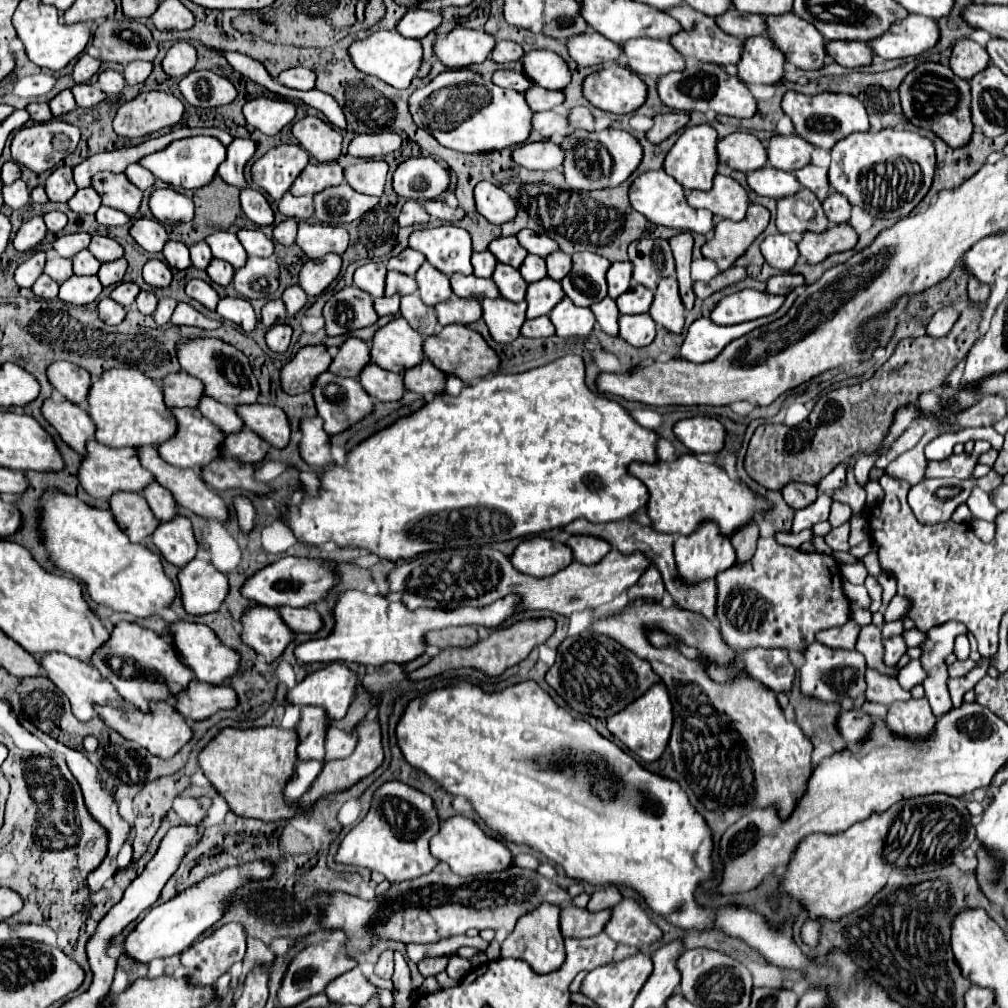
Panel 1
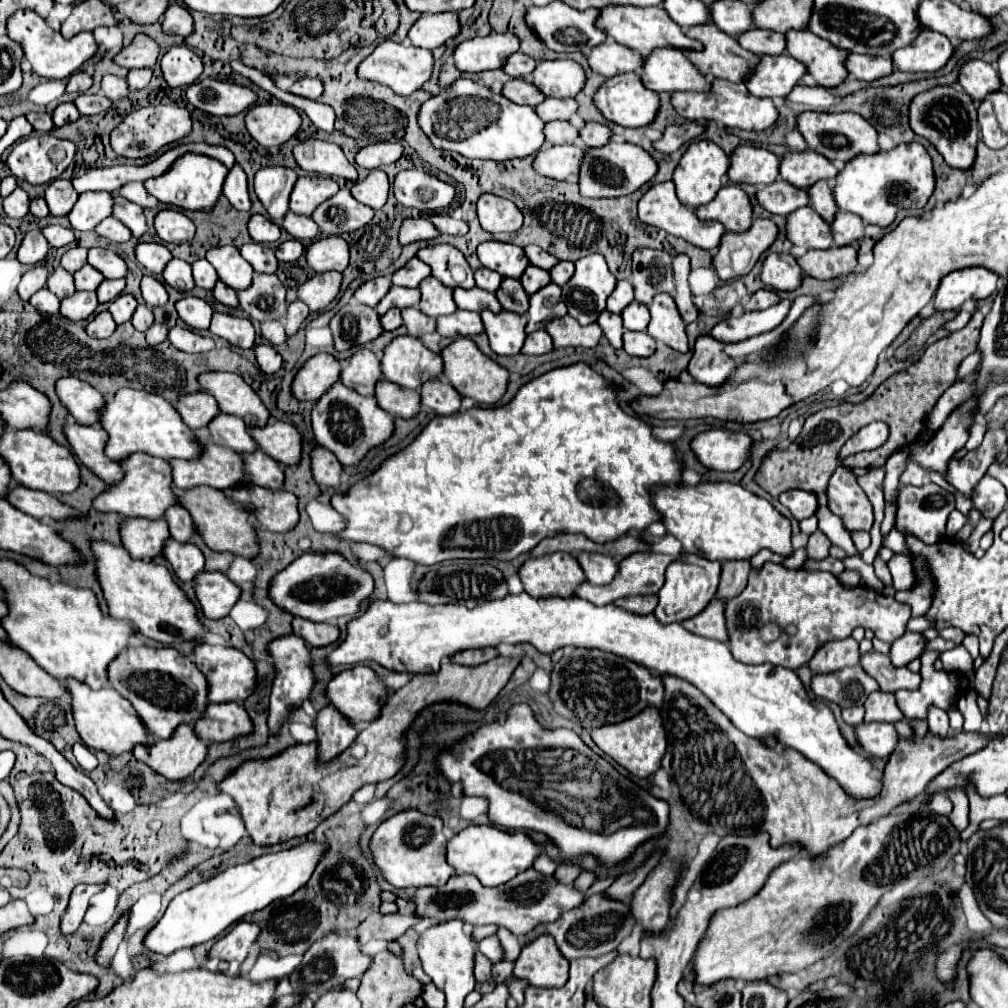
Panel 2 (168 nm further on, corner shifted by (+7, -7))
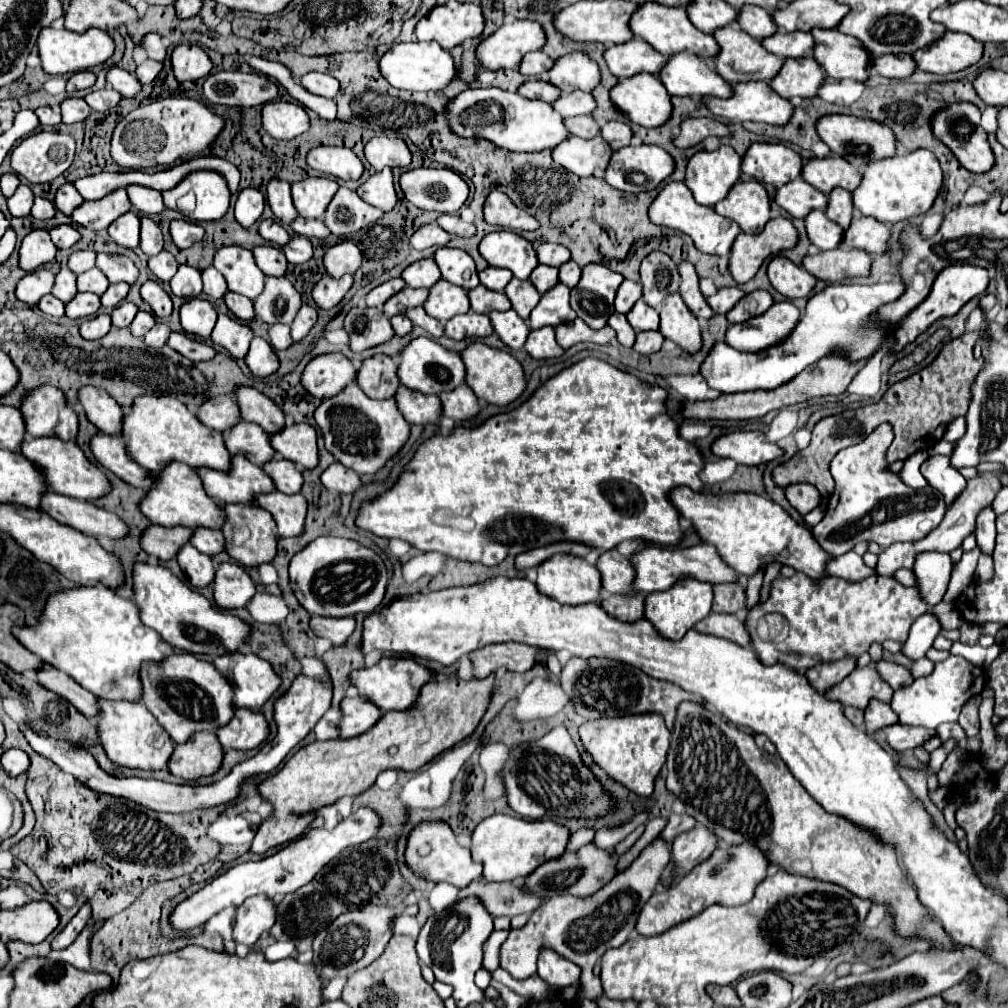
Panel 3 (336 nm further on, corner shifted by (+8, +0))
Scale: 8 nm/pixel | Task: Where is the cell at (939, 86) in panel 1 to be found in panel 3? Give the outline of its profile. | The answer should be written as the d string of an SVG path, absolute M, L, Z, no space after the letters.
M961 101L961 103L945 105L945 109L937 109L937 113L933 113L933 117L929 121L931 129L933 129L933 135L953 151L953 155L961 161L961 165L965 169L969 169L973 173L989 171L995 163L991 147L987 143L987 133L979 125L979 117L981 117L979 107L975 107L973 103Z

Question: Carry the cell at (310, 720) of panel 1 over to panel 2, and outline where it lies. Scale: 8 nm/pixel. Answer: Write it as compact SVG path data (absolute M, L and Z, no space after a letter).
M328 706L318 712L316 732L318 732L320 760L326 762L340 756L340 752L344 752L358 736L358 730L334 706Z

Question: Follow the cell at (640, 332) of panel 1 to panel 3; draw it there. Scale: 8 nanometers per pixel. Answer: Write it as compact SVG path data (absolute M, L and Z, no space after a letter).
M637 331L637 341L633 349L641 355L651 355L661 349L661 343L663 343L663 335L659 331L645 331L645 333Z

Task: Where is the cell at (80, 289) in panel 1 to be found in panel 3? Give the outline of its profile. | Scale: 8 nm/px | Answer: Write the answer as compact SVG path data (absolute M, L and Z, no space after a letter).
M77 293L69 303L65 303L65 315L69 319L85 319L93 317L99 311L99 295L93 293Z

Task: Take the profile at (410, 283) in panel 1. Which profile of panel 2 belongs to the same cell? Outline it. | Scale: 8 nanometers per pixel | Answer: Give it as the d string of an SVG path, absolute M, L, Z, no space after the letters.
M392 286L390 292L380 300L380 304L376 306L376 312L382 316L386 314L390 308L408 308L408 306L418 306L420 302L420 290L416 288L402 288L402 286Z

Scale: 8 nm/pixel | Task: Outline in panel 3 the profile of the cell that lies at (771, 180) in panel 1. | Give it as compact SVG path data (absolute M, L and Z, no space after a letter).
M803 179L789 181L775 191L775 203L791 217L803 219L813 209L825 209L827 195L805 183Z

